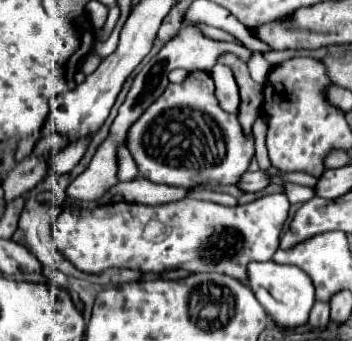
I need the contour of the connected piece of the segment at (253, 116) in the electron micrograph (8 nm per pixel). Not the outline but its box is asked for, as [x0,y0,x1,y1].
[220,53,262,135]

